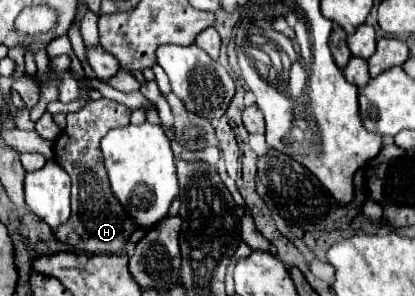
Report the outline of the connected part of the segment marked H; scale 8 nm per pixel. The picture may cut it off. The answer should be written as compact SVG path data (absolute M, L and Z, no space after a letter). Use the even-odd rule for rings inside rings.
M108 98L88 102L82 110L66 116L68 126L54 142L54 160L68 172L72 180L72 216L54 234L60 242L86 254L124 254L126 244L138 224L122 210L122 204L114 198L104 168L104 156L100 150L102 136L130 122L130 108Z

